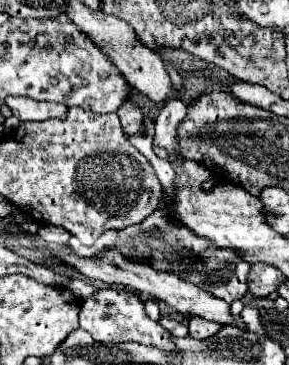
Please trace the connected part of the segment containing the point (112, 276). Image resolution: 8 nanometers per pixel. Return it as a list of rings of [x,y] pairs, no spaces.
[[[107,250],[107,252],[103,252],[101,256],[95,256],[95,258],[79,258],[75,252],[65,254],[65,256],[57,254],[57,258],[61,262],[65,262],[67,266],[73,266],[75,270],[79,270],[83,276],[87,276],[91,280],[125,286],[127,290],[155,296],[155,298],[167,302],[169,306],[173,306],[179,312],[185,312],[185,314],[191,314],[191,316],[199,316],[199,318],[205,318],[205,320],[213,320],[213,322],[219,322],[219,324],[233,324],[233,326],[239,326],[241,330],[247,330],[243,318],[241,316],[233,316],[227,302],[215,298],[213,294],[207,294],[207,290],[203,290],[203,288],[199,288],[199,286],[195,286],[191,282],[185,282],[185,280],[181,280],[181,278],[177,278],[173,274],[159,272],[159,270],[147,266],[147,264],[129,262],[115,250]]]

